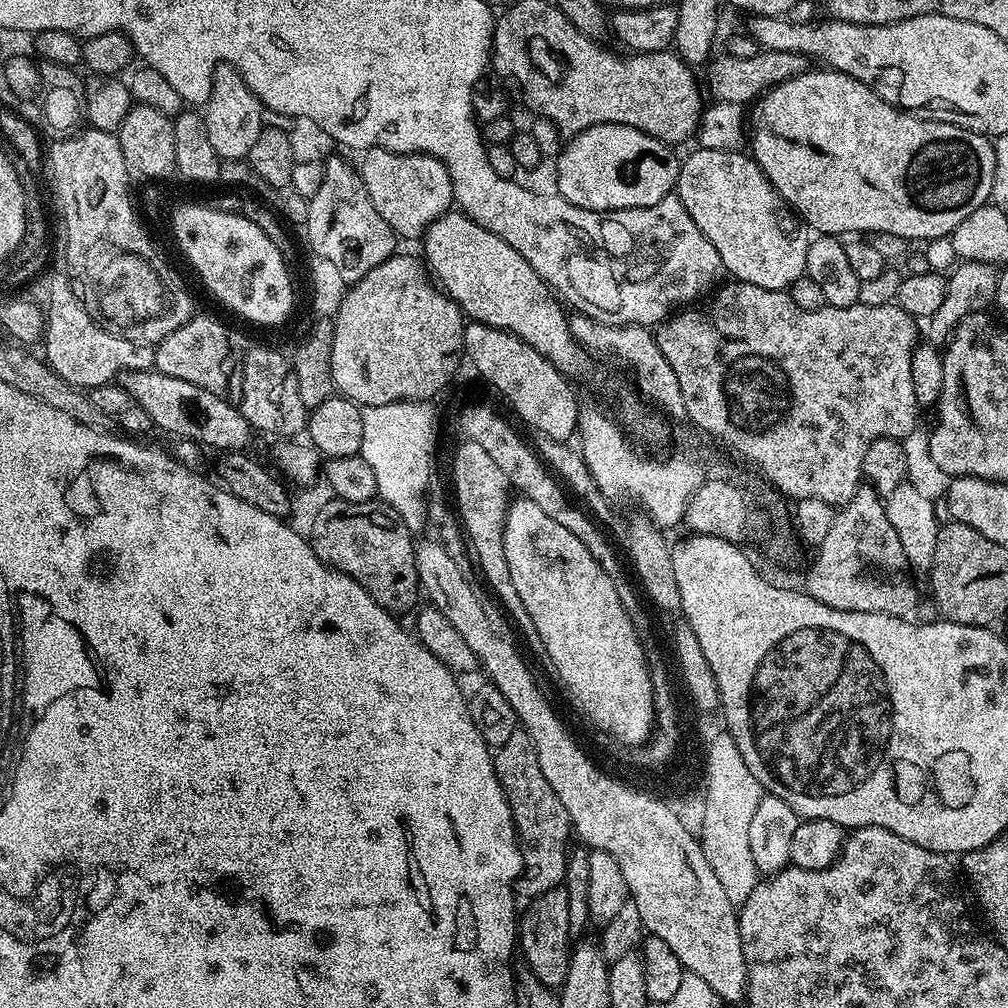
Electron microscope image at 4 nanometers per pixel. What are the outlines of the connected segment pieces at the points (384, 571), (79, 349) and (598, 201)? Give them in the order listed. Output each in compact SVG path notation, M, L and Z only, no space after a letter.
M332 498L329 501L317 510L312 529L306 532L314 554L335 572L354 578L354 582L387 612L401 614L413 607L412 612L417 607L416 599L422 596L413 529L405 524L392 505L379 499L346 502Z
M56 284L49 324L48 355L44 360L66 383L79 390L91 390L113 383L125 370L151 369L154 352L151 347L141 346L134 340L110 334L96 323L94 317L85 316L64 284Z
M621 124L590 126L590 130L582 130L577 136L571 137L555 157L556 172L560 175L559 199L591 212L617 212L623 208L656 206L658 202L669 199L676 187L681 157L675 156L672 152L675 151L661 140L655 140L650 134L634 130L630 126Z

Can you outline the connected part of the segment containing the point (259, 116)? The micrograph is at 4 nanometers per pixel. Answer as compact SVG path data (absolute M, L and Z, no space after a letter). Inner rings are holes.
M226 63L219 64L214 70L212 93L208 95L208 103L203 105L202 115L206 122L206 134L210 134L210 142L221 160L244 160L250 146L254 146L258 139L261 128L266 124L259 98L253 94L250 86L246 86L238 70L234 70L232 64Z

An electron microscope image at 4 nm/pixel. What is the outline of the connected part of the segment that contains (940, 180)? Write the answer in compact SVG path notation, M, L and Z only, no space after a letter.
M809 70L801 76L790 78L781 84L775 84L769 92L765 92L755 105L756 125L750 128L750 155L756 165L766 174L766 178L778 190L778 194L791 207L792 211L804 221L813 233L825 236L839 237L841 234L871 234L874 232L889 232L898 234L910 242L927 242L934 239L951 237L952 231L962 222L962 218L970 218L974 210L989 203L992 195L992 183L996 177L996 150L989 137L966 130L957 124L947 124L937 120L925 120L893 104L887 104L872 88L867 88L853 76L835 70Z

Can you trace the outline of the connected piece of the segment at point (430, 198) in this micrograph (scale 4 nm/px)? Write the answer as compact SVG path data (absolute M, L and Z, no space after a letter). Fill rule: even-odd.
M369 148L358 163L358 171L374 202L374 210L386 218L397 237L423 237L439 216L453 207L452 179L438 158L419 152L391 152L385 148Z

